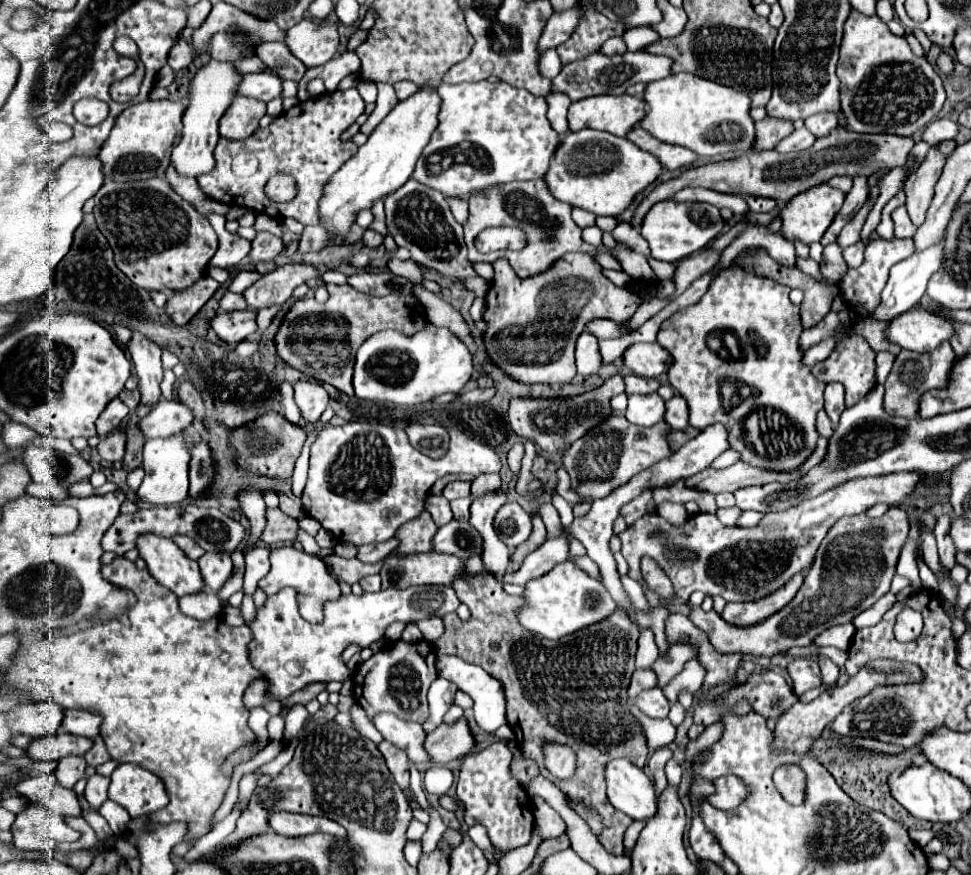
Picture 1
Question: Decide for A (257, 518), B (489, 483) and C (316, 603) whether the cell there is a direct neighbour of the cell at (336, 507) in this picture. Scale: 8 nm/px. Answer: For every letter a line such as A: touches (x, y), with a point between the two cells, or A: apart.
A: apart
B: touches (487, 472)
C: apart

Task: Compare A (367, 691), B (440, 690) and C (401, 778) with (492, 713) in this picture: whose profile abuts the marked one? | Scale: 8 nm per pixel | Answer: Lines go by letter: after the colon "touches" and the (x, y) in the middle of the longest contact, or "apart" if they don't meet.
A: touches (435, 665)
B: touches (449, 680)
C: apart

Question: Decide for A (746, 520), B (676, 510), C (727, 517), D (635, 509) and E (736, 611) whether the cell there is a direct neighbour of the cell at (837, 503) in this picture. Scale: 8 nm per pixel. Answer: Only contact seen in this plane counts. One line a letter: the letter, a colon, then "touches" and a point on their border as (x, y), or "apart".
A: touches (751, 526)
B: touches (669, 522)
C: touches (722, 523)
D: touches (638, 519)
E: touches (769, 594)

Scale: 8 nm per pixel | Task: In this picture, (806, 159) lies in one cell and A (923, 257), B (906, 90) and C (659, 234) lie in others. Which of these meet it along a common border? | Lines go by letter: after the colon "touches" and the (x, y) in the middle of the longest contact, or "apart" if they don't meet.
A: apart
B: touches (878, 133)
C: touches (650, 208)

